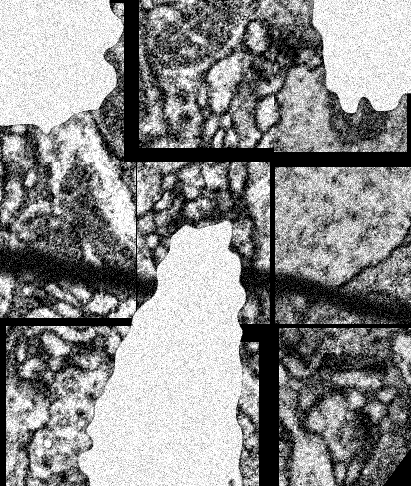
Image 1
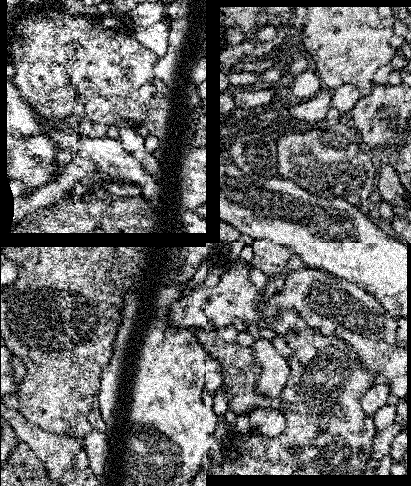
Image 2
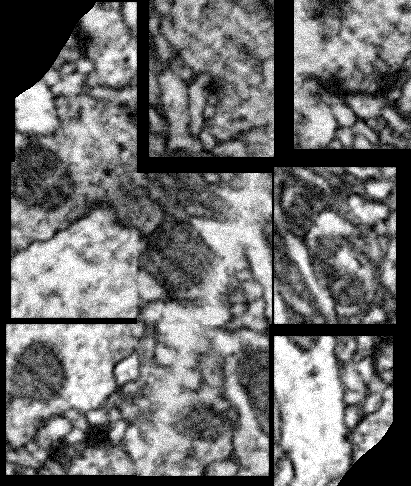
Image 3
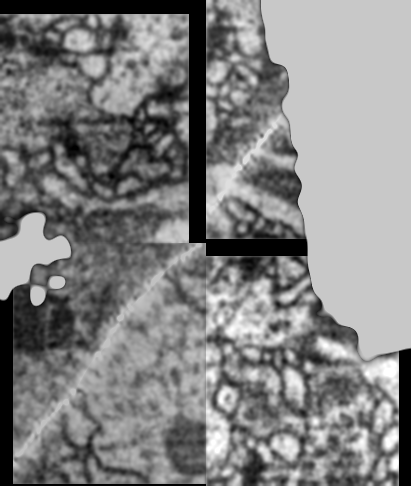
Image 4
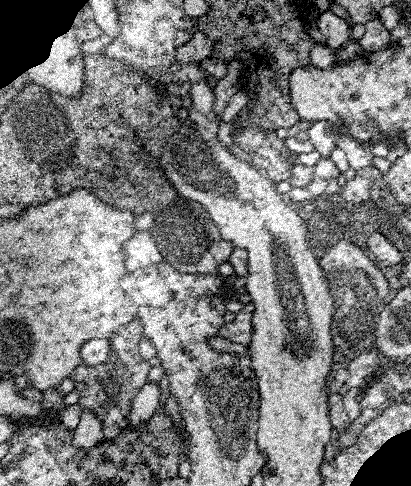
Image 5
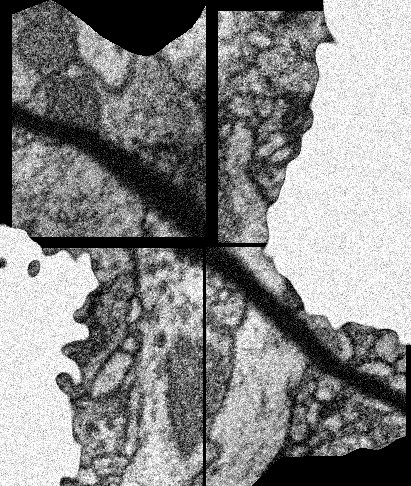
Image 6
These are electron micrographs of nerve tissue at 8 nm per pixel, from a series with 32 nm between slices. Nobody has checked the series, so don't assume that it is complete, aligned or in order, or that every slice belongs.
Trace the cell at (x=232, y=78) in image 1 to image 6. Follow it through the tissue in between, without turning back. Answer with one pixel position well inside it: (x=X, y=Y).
(x=109, y=378)

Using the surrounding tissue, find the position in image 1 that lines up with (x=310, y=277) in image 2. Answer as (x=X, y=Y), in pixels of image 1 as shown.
(x=118, y=149)

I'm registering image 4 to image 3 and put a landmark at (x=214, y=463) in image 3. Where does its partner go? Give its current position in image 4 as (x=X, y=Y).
(x=372, y=414)

